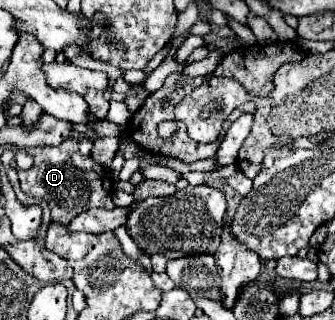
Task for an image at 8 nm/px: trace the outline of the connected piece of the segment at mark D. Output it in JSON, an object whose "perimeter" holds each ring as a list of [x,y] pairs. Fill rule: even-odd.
{"perimeter":[[[67,138],[57,148],[29,148],[33,154],[33,166],[27,172],[21,172],[21,190],[33,198],[43,198],[49,204],[53,222],[69,224],[77,214],[89,208],[105,208],[113,210],[113,178],[109,168],[97,164],[91,156],[83,156],[79,152],[79,140]]]}

